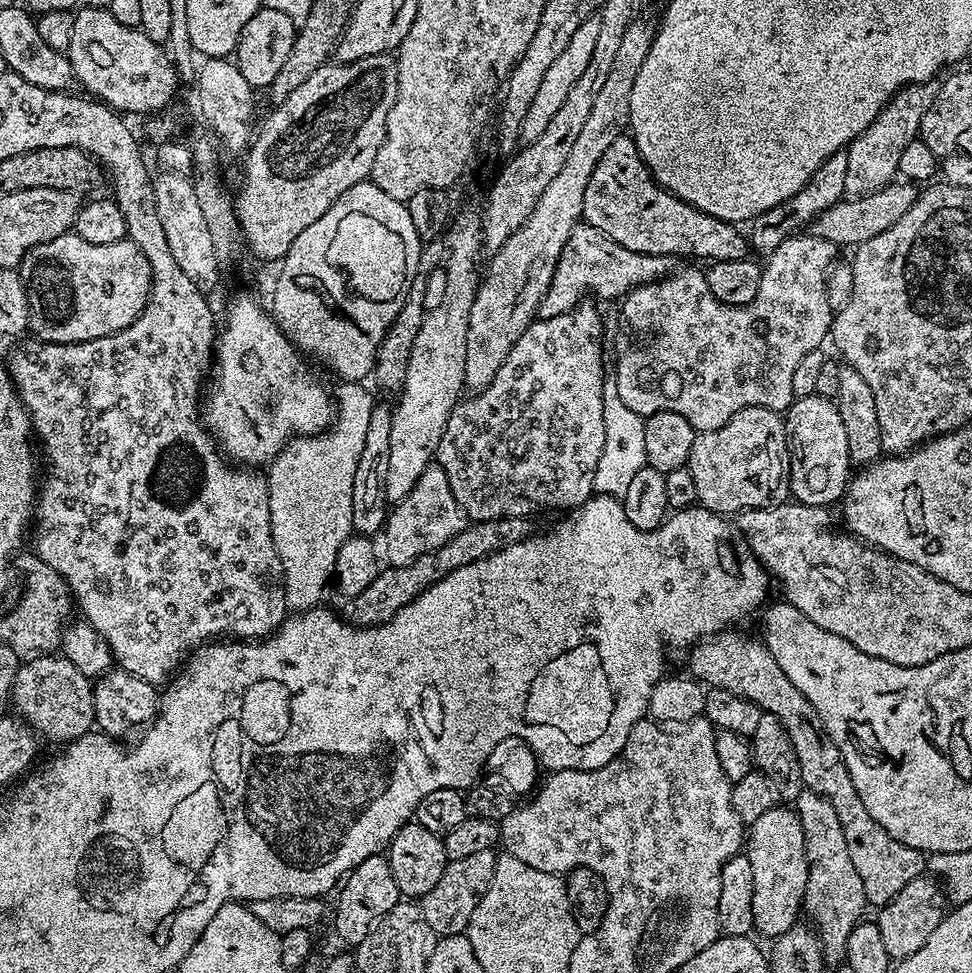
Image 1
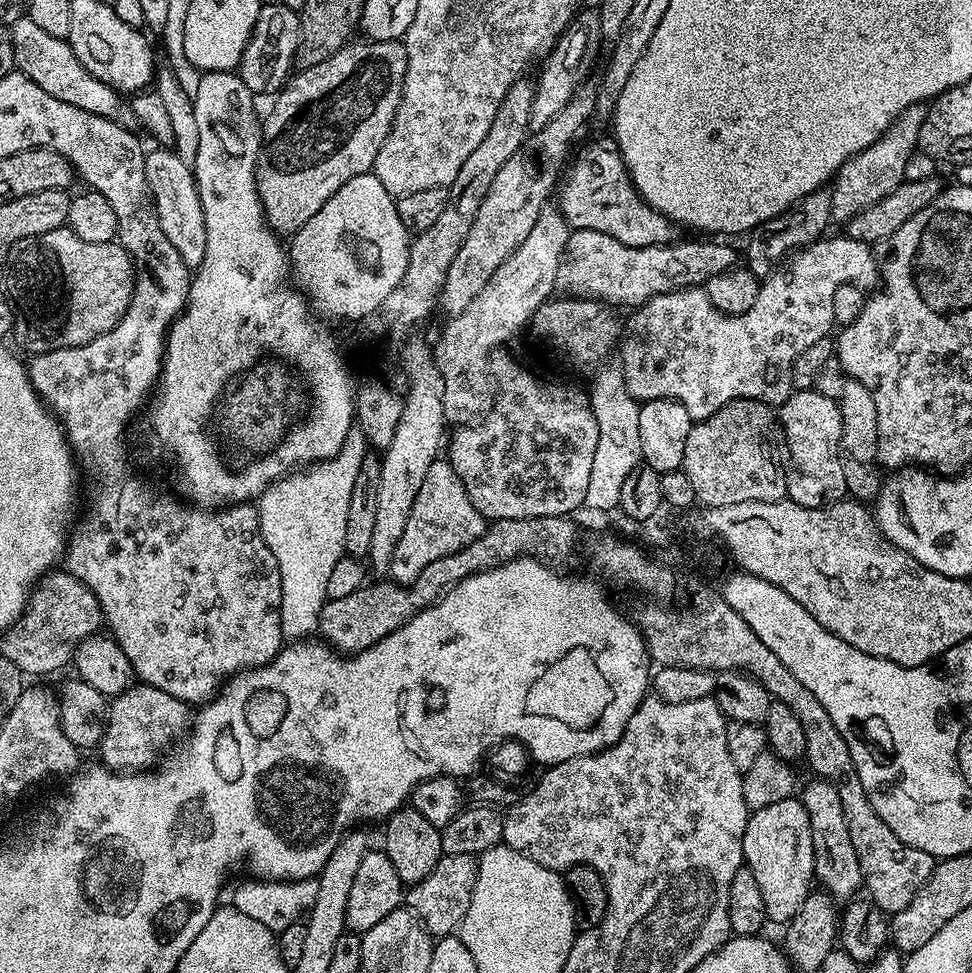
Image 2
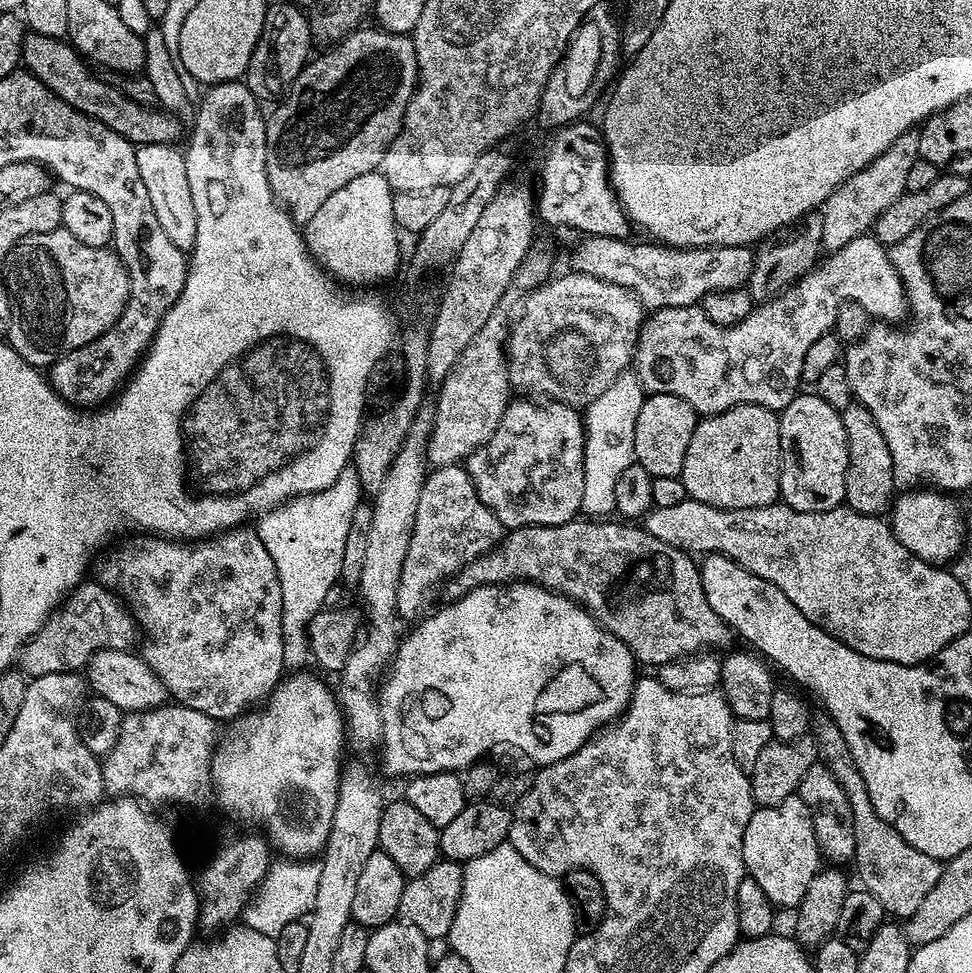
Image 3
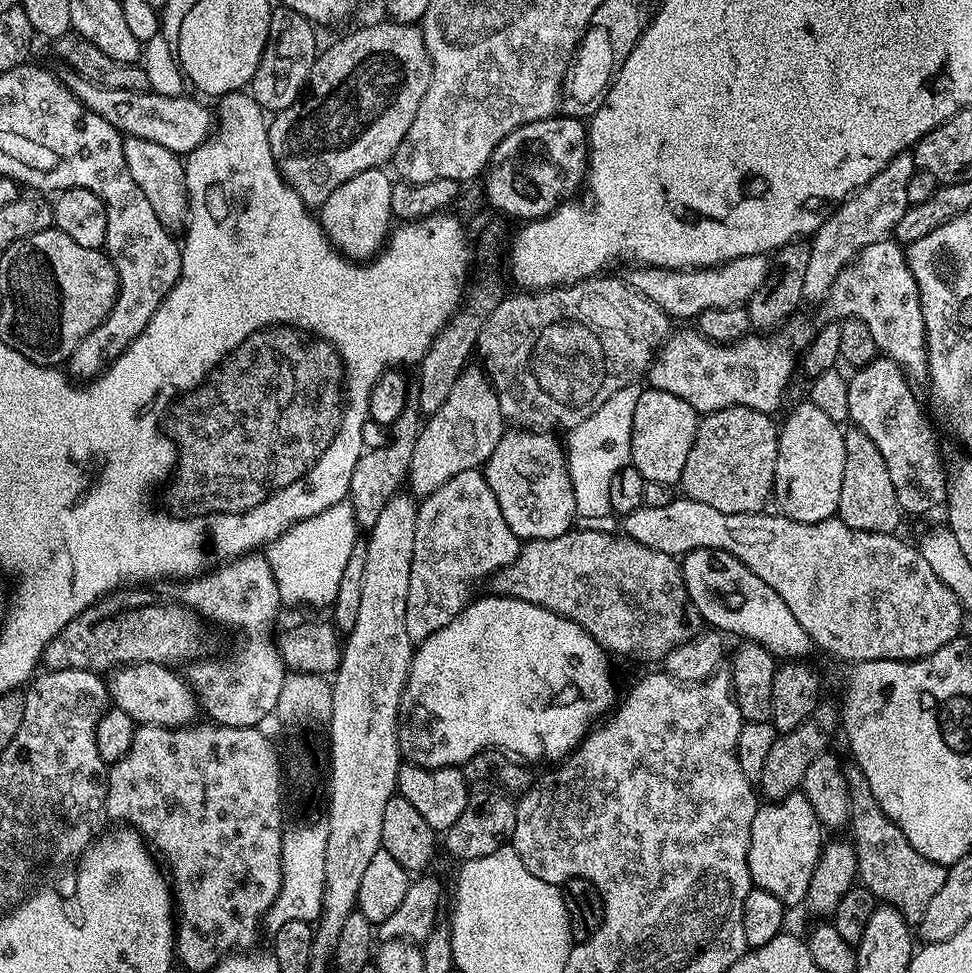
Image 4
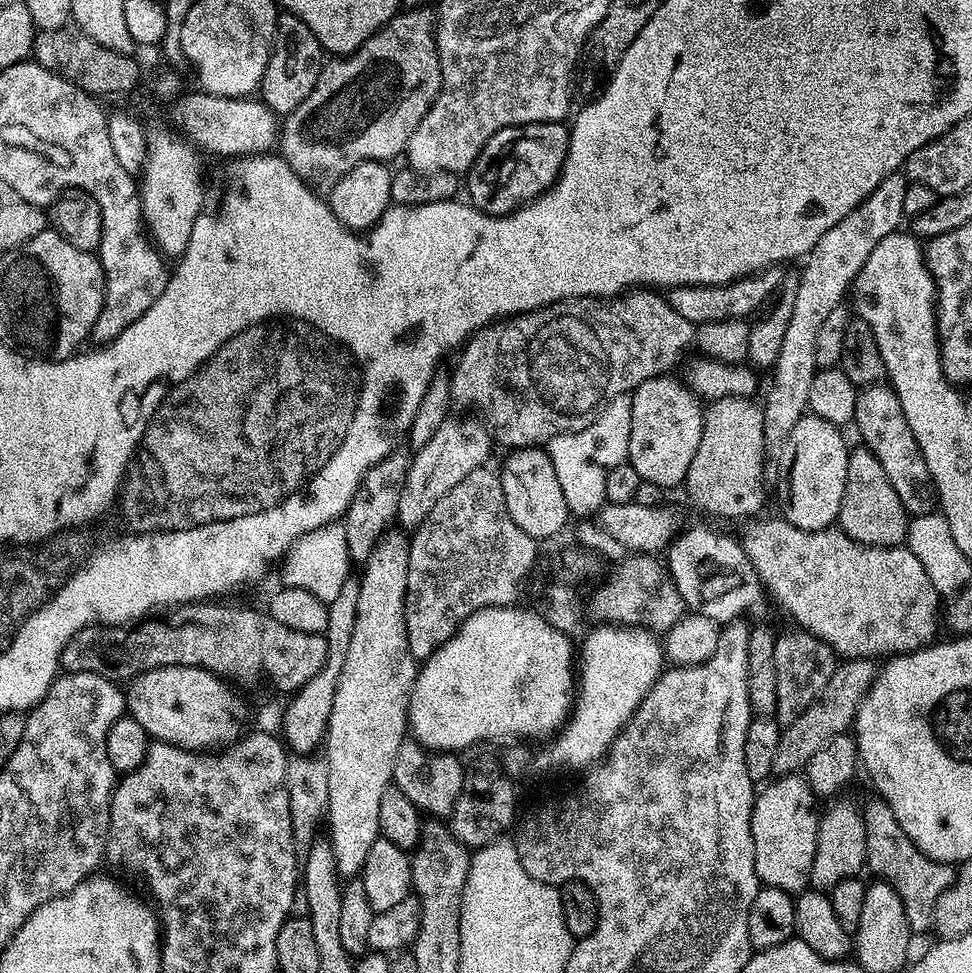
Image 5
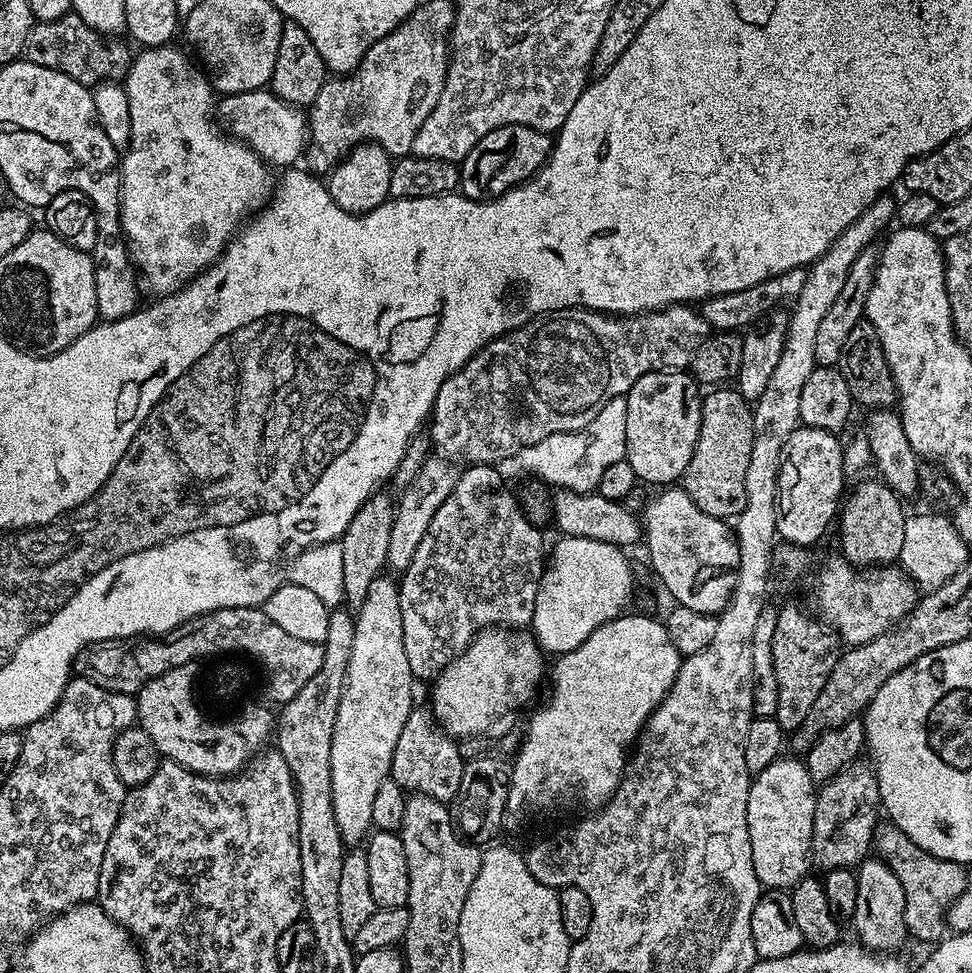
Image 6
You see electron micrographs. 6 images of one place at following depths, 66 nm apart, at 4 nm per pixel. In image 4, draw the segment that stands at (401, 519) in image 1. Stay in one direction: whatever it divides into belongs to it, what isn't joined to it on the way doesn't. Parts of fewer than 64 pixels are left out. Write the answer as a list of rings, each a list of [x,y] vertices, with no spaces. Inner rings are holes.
[[[480,468],[462,470],[462,474],[454,474],[454,478],[442,482],[442,486],[423,497],[416,508],[414,558],[410,562],[410,590],[406,594],[406,634],[410,634],[413,642],[430,638],[430,634],[453,620],[473,599],[472,587],[479,580],[487,581],[499,568],[514,562],[521,547],[520,537],[506,526],[498,498],[494,498],[494,490],[490,490]]]

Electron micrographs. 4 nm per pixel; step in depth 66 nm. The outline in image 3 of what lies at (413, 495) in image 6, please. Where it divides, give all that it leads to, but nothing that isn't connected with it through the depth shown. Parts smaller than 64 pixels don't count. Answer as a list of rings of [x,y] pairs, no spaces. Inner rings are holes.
[[[493,314],[484,326],[471,339],[470,344],[462,350],[458,362],[454,362],[454,370],[445,380],[439,381],[440,397],[434,403],[432,414],[432,435],[428,437],[428,462],[432,466],[444,464],[460,464],[467,461],[474,450],[481,448],[498,430],[498,422],[502,422],[502,414],[510,403],[510,385],[506,367],[506,345],[508,343],[509,321],[503,320],[500,314]]]

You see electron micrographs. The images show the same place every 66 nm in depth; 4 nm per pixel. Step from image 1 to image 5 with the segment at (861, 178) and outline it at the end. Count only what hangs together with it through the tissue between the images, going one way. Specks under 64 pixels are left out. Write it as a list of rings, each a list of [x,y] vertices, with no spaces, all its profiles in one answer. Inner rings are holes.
[[[903,171],[895,172],[871,192],[863,202],[838,226],[830,226],[818,242],[803,257],[804,269],[798,272],[798,294],[794,298],[794,314],[790,314],[790,326],[786,326],[786,338],[782,338],[782,350],[770,369],[772,381],[768,384],[768,393],[762,399],[764,410],[764,442],[768,446],[779,446],[784,439],[798,426],[798,422],[808,412],[810,382],[814,382],[818,371],[814,358],[814,338],[822,326],[822,321],[830,310],[841,307],[849,295],[856,275],[862,270],[866,258],[886,238],[886,234],[897,231],[906,217],[902,210],[904,195],[910,181]]]

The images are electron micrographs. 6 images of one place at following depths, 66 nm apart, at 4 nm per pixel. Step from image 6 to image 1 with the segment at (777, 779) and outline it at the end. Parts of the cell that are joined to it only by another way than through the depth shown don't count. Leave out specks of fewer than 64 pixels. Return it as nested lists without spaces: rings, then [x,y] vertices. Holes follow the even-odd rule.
[[[777,806],[766,810],[766,814],[747,829],[746,855],[754,873],[755,931],[767,938],[786,934],[786,930],[801,919],[808,881],[806,838],[795,807]]]

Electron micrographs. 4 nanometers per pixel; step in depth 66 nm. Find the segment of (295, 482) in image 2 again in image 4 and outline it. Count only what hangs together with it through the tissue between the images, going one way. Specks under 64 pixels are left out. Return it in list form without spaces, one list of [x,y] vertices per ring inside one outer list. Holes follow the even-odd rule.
[[[343,499],[310,518],[299,520],[267,545],[266,555],[278,582],[281,601],[285,605],[313,604],[316,608],[327,609],[338,594],[338,581],[350,558],[350,550],[358,543],[356,532],[354,510],[347,499]]]

